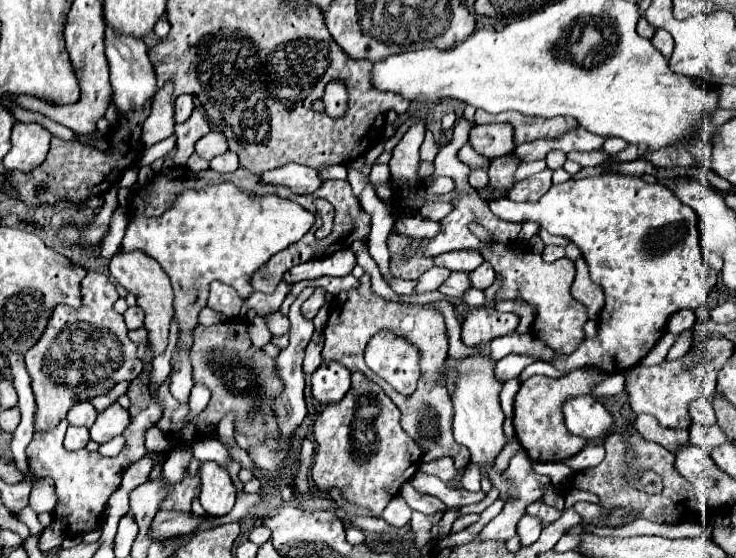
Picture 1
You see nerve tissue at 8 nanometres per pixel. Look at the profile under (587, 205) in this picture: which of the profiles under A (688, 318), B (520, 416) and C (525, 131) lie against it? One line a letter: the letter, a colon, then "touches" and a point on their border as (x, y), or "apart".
A: touches (673, 314)
B: touches (585, 369)
C: apart

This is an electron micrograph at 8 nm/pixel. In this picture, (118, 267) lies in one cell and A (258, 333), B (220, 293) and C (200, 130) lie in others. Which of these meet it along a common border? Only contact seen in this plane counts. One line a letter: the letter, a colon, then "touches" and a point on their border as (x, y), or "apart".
A: apart
B: apart
C: apart

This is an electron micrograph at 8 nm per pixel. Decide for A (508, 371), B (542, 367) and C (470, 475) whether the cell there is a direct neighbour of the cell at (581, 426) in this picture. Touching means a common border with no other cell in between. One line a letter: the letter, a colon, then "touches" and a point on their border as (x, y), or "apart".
A: apart
B: apart
C: apart

